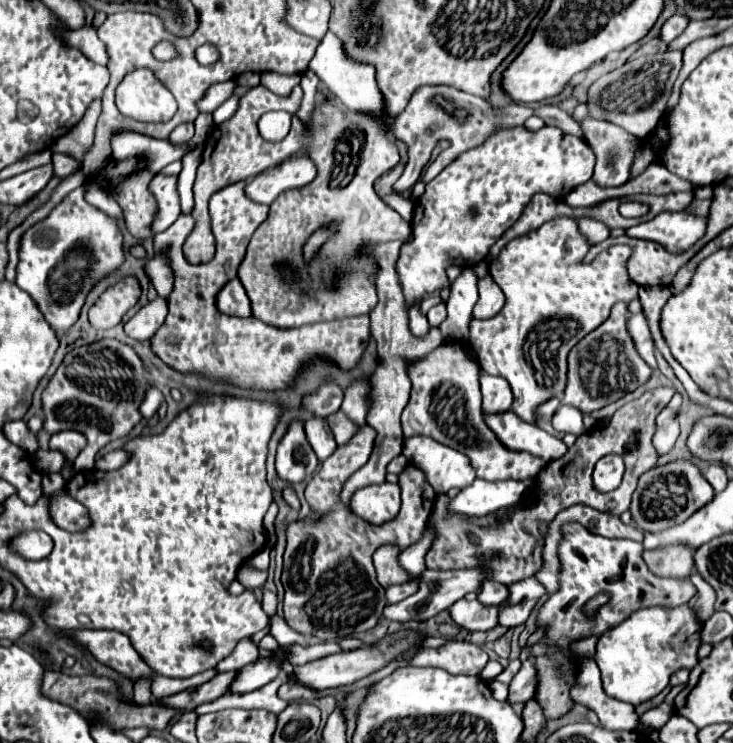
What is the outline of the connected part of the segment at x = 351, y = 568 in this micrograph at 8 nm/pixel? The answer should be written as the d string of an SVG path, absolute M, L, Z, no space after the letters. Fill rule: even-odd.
M362 426L348 444L342 444L334 450L330 458L322 462L318 474L314 474L306 486L306 500L312 508L324 512L326 520L322 524L308 524L308 520L292 522L286 530L288 546L284 552L284 572L282 584L286 590L284 596L284 620L288 626L300 634L308 634L320 640L340 640L352 632L366 632L382 618L382 608L386 606L384 588L378 584L372 554L378 546L412 546L422 540L426 522L434 508L436 492L426 484L426 478L418 468L407 466L399 475L402 508L398 516L386 524L374 526L364 522L360 516L342 508L338 504L338 492L342 484L366 464L372 442L376 438L374 428ZM310 600L310 618L306 614L306 604Z

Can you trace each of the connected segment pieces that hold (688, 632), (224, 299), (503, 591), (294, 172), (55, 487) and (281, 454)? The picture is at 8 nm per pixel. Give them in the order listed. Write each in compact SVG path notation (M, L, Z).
M688 606L642 608L620 626L600 636L596 644L596 664L602 672L602 688L610 698L640 704L660 694L670 676L680 668L694 668L700 646L702 624Z
M238 277L227 282L216 297L219 312L229 316L248 317L252 315L251 303Z
M486 580L482 586L482 592L478 594L478 600L482 604L502 604L506 598L508 598L508 588L492 580Z
M296 156L296 158L286 160L282 166L278 164L274 170L266 170L260 176L256 176L252 182L246 184L244 192L246 192L246 196L250 200L270 206L272 200L275 200L281 193L288 189L300 188L300 186L308 184L314 176L316 176L316 166L312 164L312 160L308 160L306 156Z
M60 473L43 474L42 476L42 494L51 495L60 489L63 489L66 481Z
M294 422L278 446L276 454L278 476L290 484L304 482L306 476L312 476L316 464L318 460L314 456L314 450L306 442L302 422Z

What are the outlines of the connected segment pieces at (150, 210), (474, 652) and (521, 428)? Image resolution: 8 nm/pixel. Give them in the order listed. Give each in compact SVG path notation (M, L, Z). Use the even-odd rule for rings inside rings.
M132 174L130 178L126 176L118 194L112 194L122 208L130 234L138 240L148 238L148 226L156 214L156 202L152 194L148 194L150 180L152 174Z
M450 642L440 648L424 648L406 666L440 666L450 674L478 676L488 662L488 654L470 642Z
M512 410L500 412L500 414L490 414L484 418L486 418L486 424L500 438L500 442L504 446L508 446L510 450L528 450L530 454L542 458L544 462L554 460L562 454L554 446L558 438L554 438L548 432L544 432L542 428L514 416Z

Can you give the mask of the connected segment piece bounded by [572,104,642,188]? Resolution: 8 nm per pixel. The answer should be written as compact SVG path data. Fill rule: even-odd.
M578 104L576 110L572 112L572 118L580 124L582 132L588 144L592 144L594 152L596 152L596 170L594 170L594 182L602 188L610 188L610 186L622 186L628 180L628 170L634 158L634 152L642 146L642 140L636 136L630 136L626 130L616 128L610 122L604 120L594 120L586 114L586 104Z

